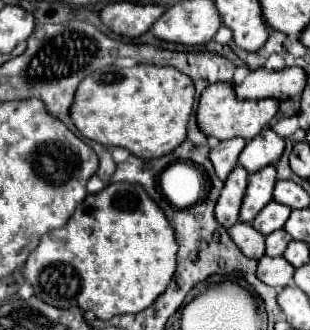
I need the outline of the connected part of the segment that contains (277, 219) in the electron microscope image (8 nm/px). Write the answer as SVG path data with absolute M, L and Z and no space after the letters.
M270 201L252 221L252 227L256 227L262 235L270 235L276 229L282 229L284 223L288 221L292 209L286 205L280 205L276 201Z

